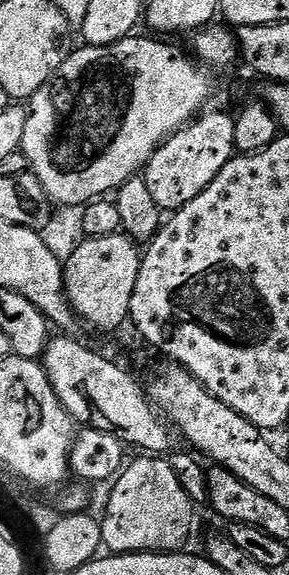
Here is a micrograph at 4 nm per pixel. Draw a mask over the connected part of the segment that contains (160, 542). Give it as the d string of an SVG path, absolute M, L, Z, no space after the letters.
M153 455L140 456L121 471L112 484L105 515L101 517L104 548L112 554L177 553L189 539L195 504L181 488L170 462Z

